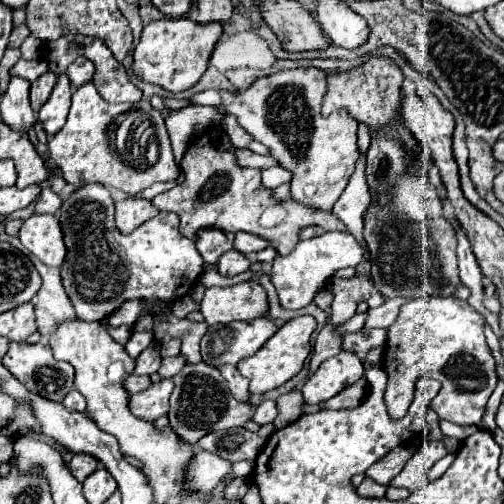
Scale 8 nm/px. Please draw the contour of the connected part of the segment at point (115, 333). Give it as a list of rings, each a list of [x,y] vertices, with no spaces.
[[[104,324],[106,326],[106,330],[108,330],[108,334],[118,342],[118,344],[126,344],[126,340],[130,338],[130,334],[132,334],[132,328],[130,326],[118,326],[118,328],[110,328],[108,324]]]

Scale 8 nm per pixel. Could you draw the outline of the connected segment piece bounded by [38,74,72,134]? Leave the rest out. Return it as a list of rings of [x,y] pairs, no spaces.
[[[66,74],[58,76],[58,82],[56,82],[50,98],[46,100],[46,104],[38,112],[38,120],[48,134],[56,134],[66,124],[70,96],[72,96],[70,80],[66,80]]]

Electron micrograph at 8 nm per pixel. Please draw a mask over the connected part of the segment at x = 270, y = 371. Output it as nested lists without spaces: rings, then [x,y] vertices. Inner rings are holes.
[[[312,316],[292,318],[282,328],[278,328],[278,332],[254,356],[250,356],[248,360],[240,360],[238,370],[244,378],[250,380],[250,392],[264,394],[268,390],[282,386],[292,376],[296,376],[310,354],[310,336],[314,330],[316,330],[316,320]]]

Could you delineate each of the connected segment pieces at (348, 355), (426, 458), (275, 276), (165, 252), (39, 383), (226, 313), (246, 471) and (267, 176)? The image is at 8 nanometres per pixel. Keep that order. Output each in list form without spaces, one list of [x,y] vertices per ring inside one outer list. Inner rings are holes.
[[[340,352],[338,356],[322,362],[318,372],[302,386],[306,404],[322,404],[354,384],[364,374],[364,366],[352,352]]]
[[[440,442],[422,444],[422,448],[406,462],[402,472],[398,476],[394,476],[388,486],[406,488],[410,492],[416,492],[416,490],[424,488],[426,478],[428,478],[428,470],[434,466],[434,462],[438,462],[444,456],[446,456],[444,444],[440,444]]]
[[[326,232],[322,236],[298,242],[288,256],[276,256],[272,262],[270,280],[276,286],[280,304],[288,310],[300,310],[314,302],[318,290],[326,288],[326,282],[334,276],[334,272],[348,266],[358,266],[362,256],[364,256],[364,248],[358,244],[358,240],[352,234]]]
[[[88,184],[72,192],[72,196],[62,204],[62,216],[60,216],[60,228],[64,232],[64,244],[66,244],[66,258],[62,262],[60,276],[62,276],[62,286],[74,304],[76,316],[88,322],[92,320],[104,322],[126,300],[142,300],[146,302],[146,306],[144,312],[134,322],[134,332],[152,332],[154,324],[154,316],[150,312],[152,304],[180,300],[194,288],[194,282],[200,278],[204,270],[202,256],[198,256],[194,242],[178,232],[178,222],[180,222],[178,216],[174,216],[172,212],[160,212],[156,218],[142,224],[142,230],[136,230],[130,236],[122,236],[114,224],[114,202],[106,186]]]
[[[12,342],[2,364],[30,392],[34,392],[46,400],[52,400],[52,402],[62,402],[62,398],[72,390],[72,384],[74,384],[74,368],[66,362],[58,362],[52,356],[52,348],[48,344],[42,344],[42,342],[38,342],[38,344]]]
[[[248,280],[228,288],[208,288],[200,304],[206,324],[226,324],[232,320],[254,320],[268,314],[266,290]]]
[[[240,461],[232,464],[232,474],[234,477],[248,477],[254,468],[253,461]]]
[[[270,166],[270,168],[262,168],[262,184],[266,188],[274,188],[274,186],[280,186],[282,182],[288,182],[290,180],[290,174],[284,172],[282,166]]]

